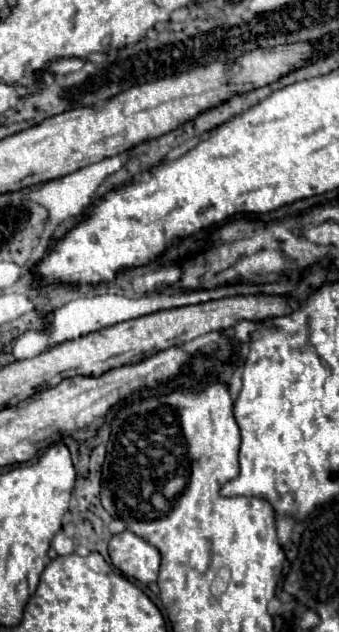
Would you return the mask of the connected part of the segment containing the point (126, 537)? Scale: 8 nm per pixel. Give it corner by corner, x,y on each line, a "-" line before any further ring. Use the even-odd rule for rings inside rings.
130,530
112,536
108,544
108,554
112,564
124,576
144,584
156,582
160,570
160,552

